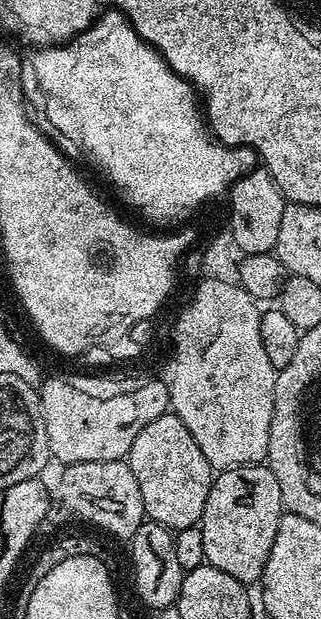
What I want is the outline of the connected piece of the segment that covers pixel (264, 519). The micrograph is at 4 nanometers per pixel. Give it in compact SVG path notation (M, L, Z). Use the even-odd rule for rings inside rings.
M245 465L219 470L213 476L200 526L204 533L204 557L211 567L236 577L243 585L257 584L262 578L276 529L284 508L280 484L265 465Z

